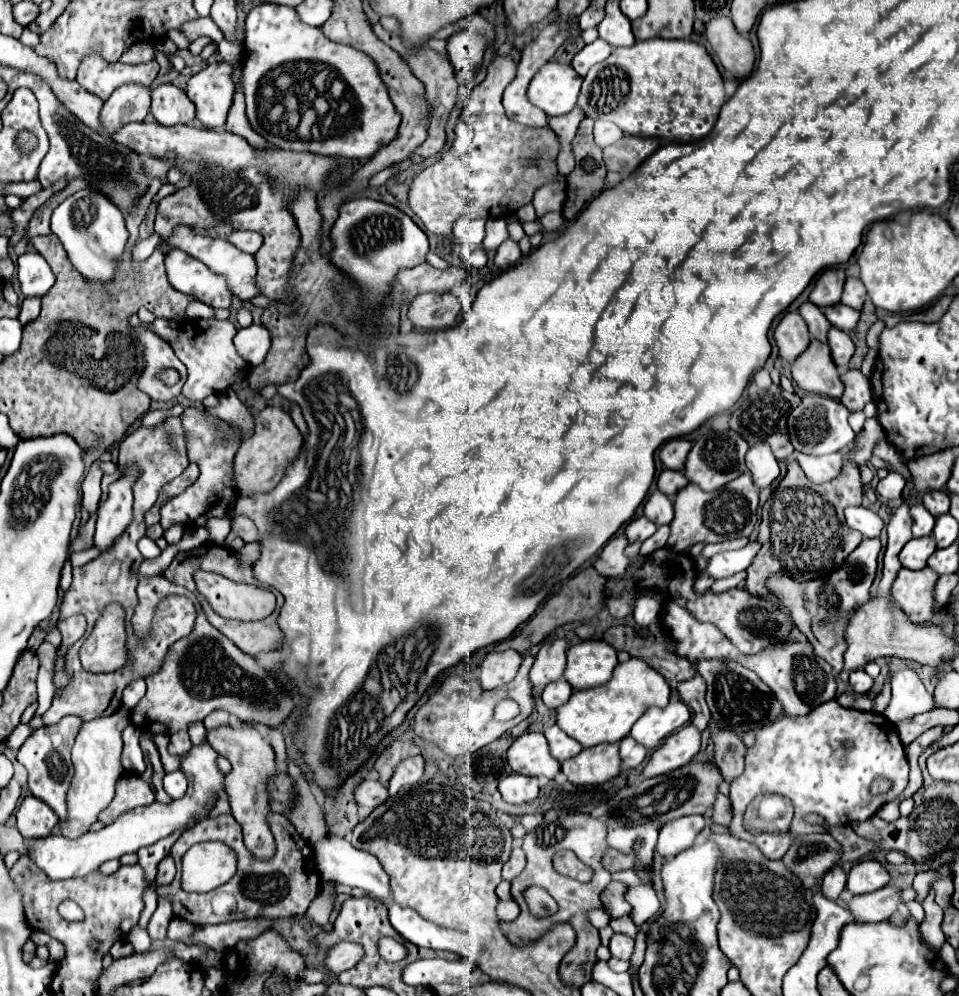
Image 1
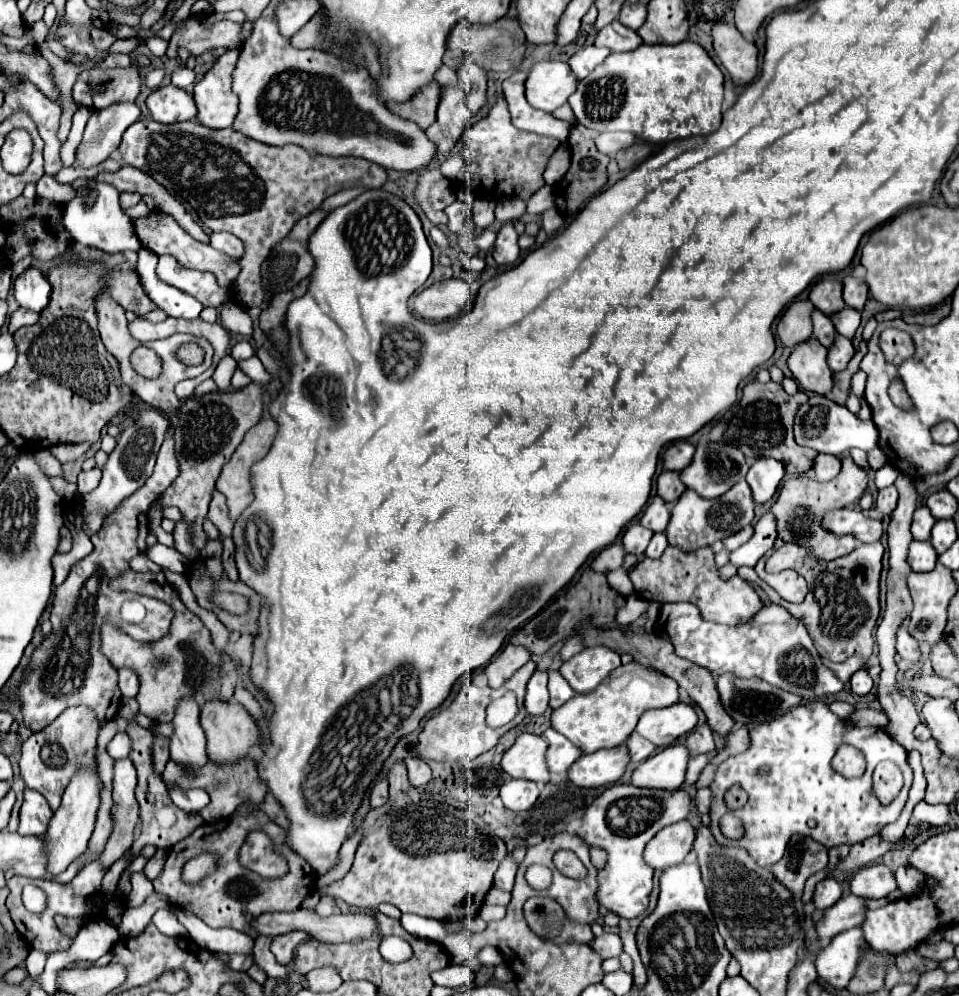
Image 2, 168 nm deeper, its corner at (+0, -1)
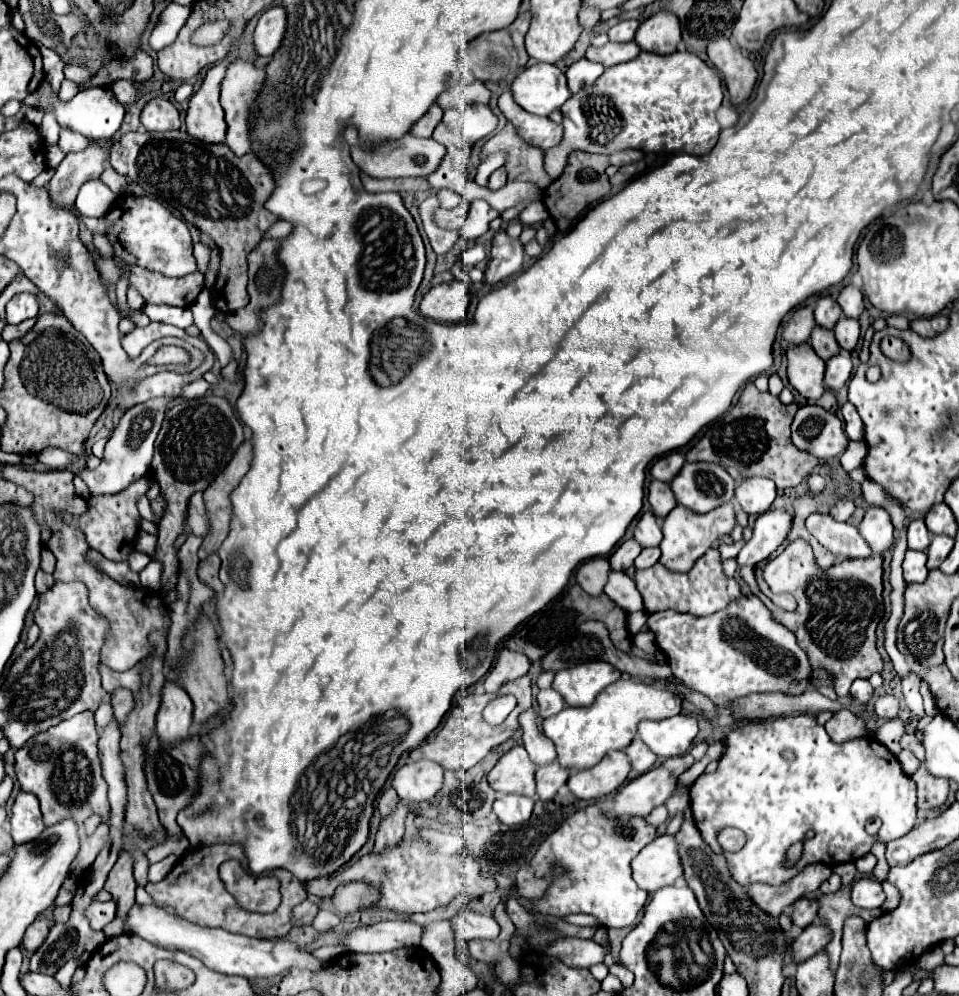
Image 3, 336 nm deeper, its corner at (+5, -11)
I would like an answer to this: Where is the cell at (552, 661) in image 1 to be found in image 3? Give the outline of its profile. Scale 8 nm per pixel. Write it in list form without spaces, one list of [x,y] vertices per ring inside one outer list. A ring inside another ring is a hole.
[[[529,708],[519,716],[519,724],[523,728],[525,750],[529,752],[531,760],[537,766],[543,766],[543,764],[555,760],[557,754],[555,754],[555,746],[551,744],[551,740],[545,738],[545,734],[541,730],[537,730],[537,718],[539,718],[539,710]]]

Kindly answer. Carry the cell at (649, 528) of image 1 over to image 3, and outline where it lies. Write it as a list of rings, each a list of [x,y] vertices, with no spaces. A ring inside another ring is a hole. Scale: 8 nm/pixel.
[[[625,540],[609,558],[613,570],[629,570],[633,566],[633,560],[641,554],[641,544],[635,540]]]

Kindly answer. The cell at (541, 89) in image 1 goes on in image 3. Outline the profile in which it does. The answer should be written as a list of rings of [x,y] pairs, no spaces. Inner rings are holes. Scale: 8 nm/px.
[[[533,64],[511,84],[515,102],[537,116],[549,116],[571,96],[565,74],[553,64]]]

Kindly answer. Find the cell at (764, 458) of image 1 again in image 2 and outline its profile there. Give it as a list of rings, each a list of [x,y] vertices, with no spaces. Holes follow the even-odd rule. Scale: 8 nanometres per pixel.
[[[774,458],[756,460],[746,474],[746,482],[752,488],[754,502],[756,504],[768,502],[776,494],[776,488],[780,484],[782,476],[784,476],[784,464],[782,462],[778,462]]]

